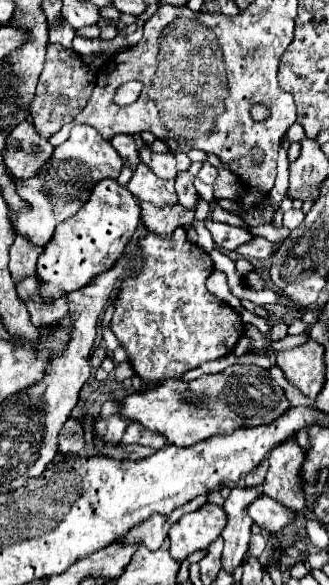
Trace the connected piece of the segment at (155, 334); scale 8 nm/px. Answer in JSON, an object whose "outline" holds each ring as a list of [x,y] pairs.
{"outline":[[[176,229],[172,237],[156,237],[146,235],[140,239],[140,267],[136,273],[126,277],[122,281],[118,299],[116,299],[116,311],[112,317],[112,331],[120,345],[126,349],[128,359],[136,371],[136,375],[146,385],[158,385],[166,379],[178,379],[184,371],[196,369],[202,365],[202,361],[216,361],[224,355],[228,355],[232,345],[238,343],[244,331],[242,317],[222,299],[208,293],[206,279],[214,271],[214,263],[210,261],[210,255],[200,249],[198,245],[190,243],[186,239],[186,229]]]}

